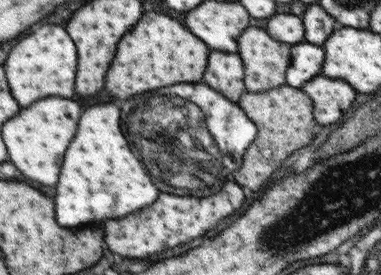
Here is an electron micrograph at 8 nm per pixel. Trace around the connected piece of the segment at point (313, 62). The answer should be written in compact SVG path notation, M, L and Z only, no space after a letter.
M297 44L291 50L291 66L287 70L287 84L301 88L313 76L321 72L323 48L313 44Z

